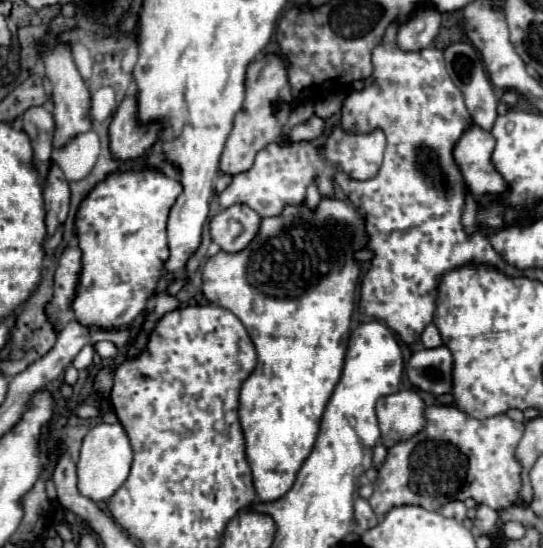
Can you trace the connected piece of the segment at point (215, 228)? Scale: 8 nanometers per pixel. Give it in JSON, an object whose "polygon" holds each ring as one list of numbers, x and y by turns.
{"polygon":[[233,205,211,219,211,237,223,251,237,253,257,235,259,225,261,217,257,211,245,205]]}

